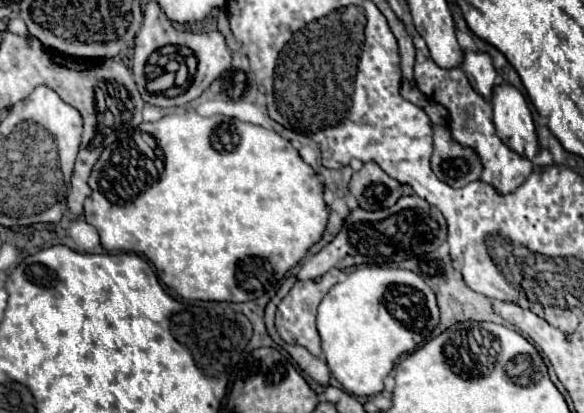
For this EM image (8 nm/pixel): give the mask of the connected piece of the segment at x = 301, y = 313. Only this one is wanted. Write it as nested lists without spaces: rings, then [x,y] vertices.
[[[331,269],[319,281],[297,281],[293,285],[293,289],[285,295],[285,299],[281,299],[281,303],[277,305],[277,313],[275,313],[275,329],[285,343],[301,345],[315,357],[323,355],[321,345],[319,345],[319,333],[315,329],[315,315],[317,315],[317,307],[319,307],[321,299],[339,281],[339,277],[341,277],[341,271]]]

